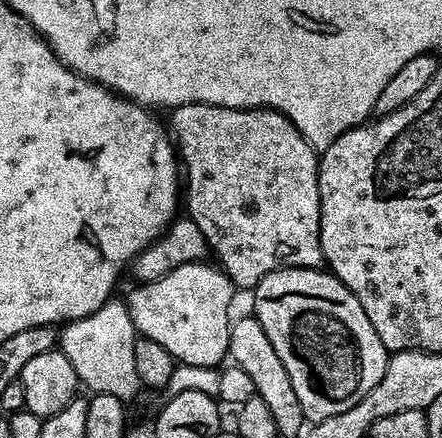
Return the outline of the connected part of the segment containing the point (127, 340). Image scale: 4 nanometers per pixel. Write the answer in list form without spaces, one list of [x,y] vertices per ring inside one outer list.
[[[112,305],[93,321],[62,331],[56,337],[55,350],[67,357],[67,365],[71,365],[71,373],[75,373],[77,386],[84,394],[86,391],[86,396],[116,397],[130,409],[136,408],[136,403],[146,398],[143,381],[139,381],[141,343],[124,306]]]

